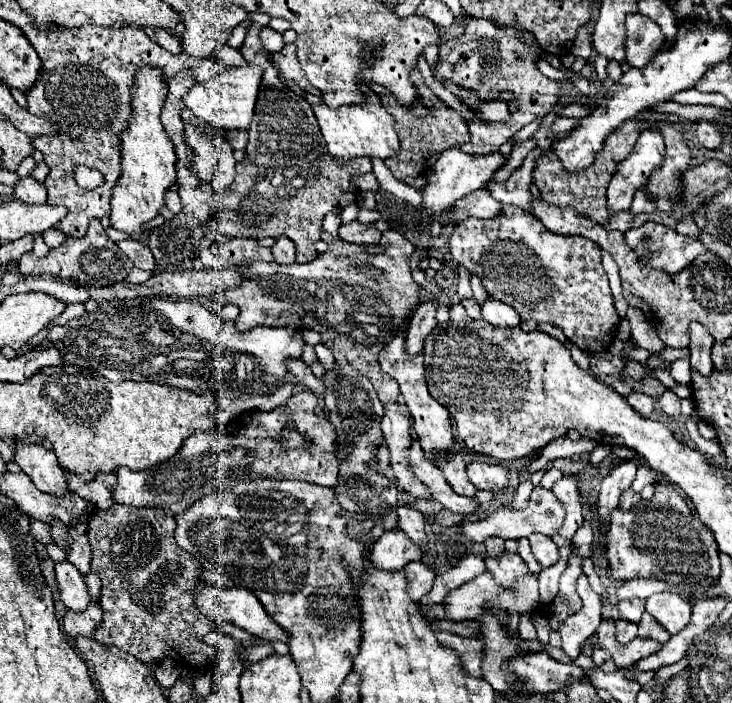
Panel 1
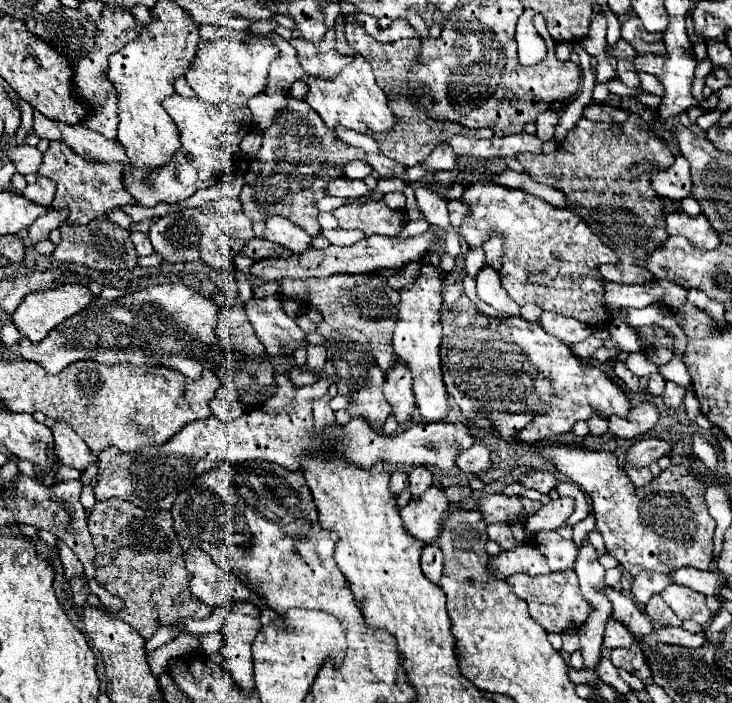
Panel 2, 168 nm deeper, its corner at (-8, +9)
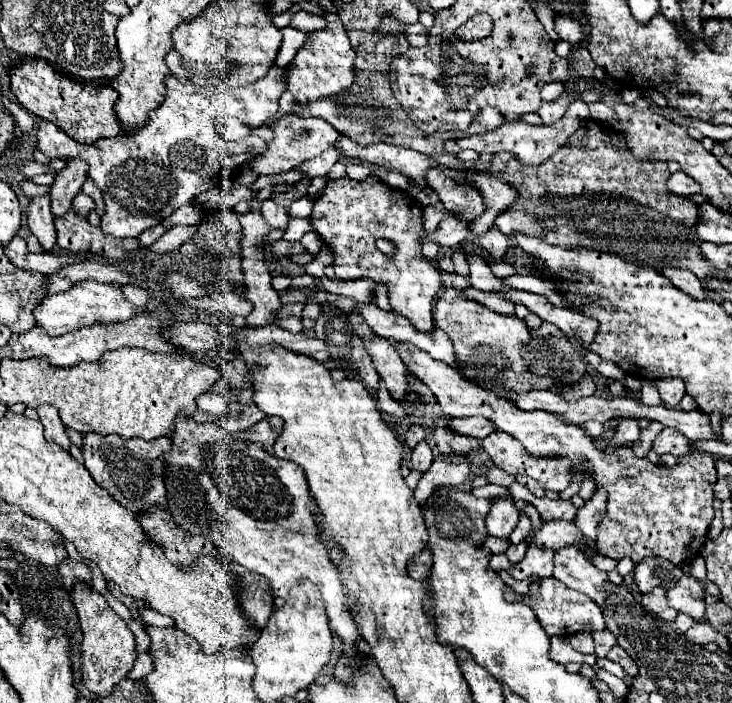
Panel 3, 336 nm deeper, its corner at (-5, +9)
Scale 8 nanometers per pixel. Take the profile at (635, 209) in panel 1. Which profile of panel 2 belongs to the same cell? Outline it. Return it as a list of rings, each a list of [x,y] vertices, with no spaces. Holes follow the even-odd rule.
[[[677,157],[673,167],[653,175],[651,185],[661,197],[669,197],[673,201],[681,201],[689,197],[691,195],[691,175],[689,175],[687,159]]]

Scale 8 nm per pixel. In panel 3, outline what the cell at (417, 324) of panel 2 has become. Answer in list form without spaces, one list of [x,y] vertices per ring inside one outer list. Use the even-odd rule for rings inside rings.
[[[372,175],[364,181],[352,181],[344,177],[328,181],[324,193],[314,203],[310,221],[314,231],[336,253],[334,271],[338,279],[348,281],[370,277],[386,283],[392,311],[406,317],[418,331],[432,333],[432,301],[436,299],[442,281],[438,269],[422,255],[420,239],[426,231],[422,227],[422,205],[414,197],[392,189]],[[380,237],[396,243],[398,251],[392,257],[378,253],[374,243]]]

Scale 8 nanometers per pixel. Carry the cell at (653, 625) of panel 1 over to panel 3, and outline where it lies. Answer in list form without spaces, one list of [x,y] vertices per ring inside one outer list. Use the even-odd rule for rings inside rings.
[[[654,587],[652,591],[648,591],[644,595],[644,607],[654,613],[658,619],[662,619],[664,623],[670,623],[676,619],[676,611],[666,603],[666,591],[662,587]]]

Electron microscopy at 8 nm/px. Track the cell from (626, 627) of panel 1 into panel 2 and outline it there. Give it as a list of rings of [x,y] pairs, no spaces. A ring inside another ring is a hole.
[[[611,619],[605,627],[605,637],[603,637],[603,647],[605,649],[617,649],[617,647],[627,647],[633,643],[631,633],[615,619]]]

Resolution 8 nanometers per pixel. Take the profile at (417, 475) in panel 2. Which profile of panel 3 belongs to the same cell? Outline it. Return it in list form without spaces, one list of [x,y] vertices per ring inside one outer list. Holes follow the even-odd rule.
[[[424,441],[424,443],[420,443],[418,447],[414,447],[412,457],[410,457],[410,463],[412,463],[412,469],[414,469],[414,471],[426,473],[428,467],[432,465],[432,459],[434,459],[432,449],[430,449],[430,445]]]

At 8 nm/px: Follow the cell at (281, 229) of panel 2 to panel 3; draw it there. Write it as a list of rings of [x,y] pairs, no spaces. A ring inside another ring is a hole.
[[[270,199],[262,203],[262,217],[264,221],[272,227],[272,229],[284,229],[288,225],[288,211],[284,211],[284,207],[272,203]]]

